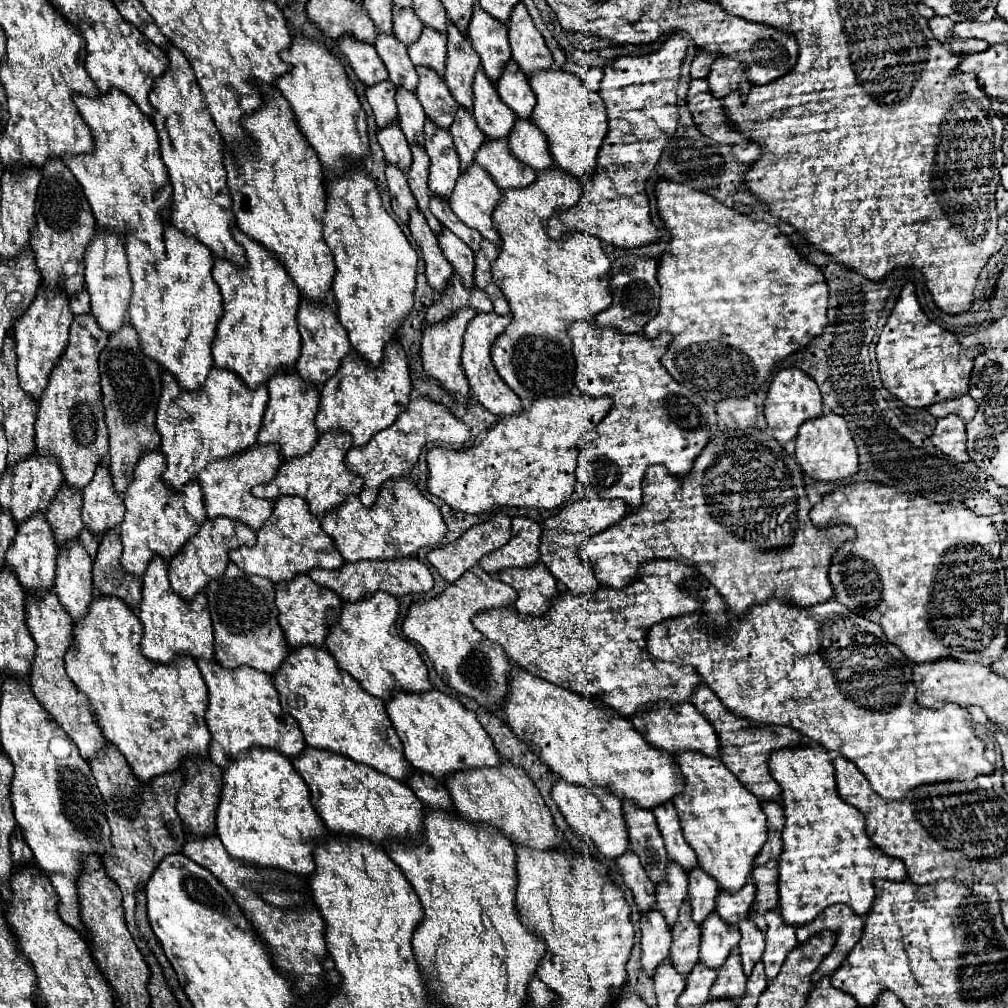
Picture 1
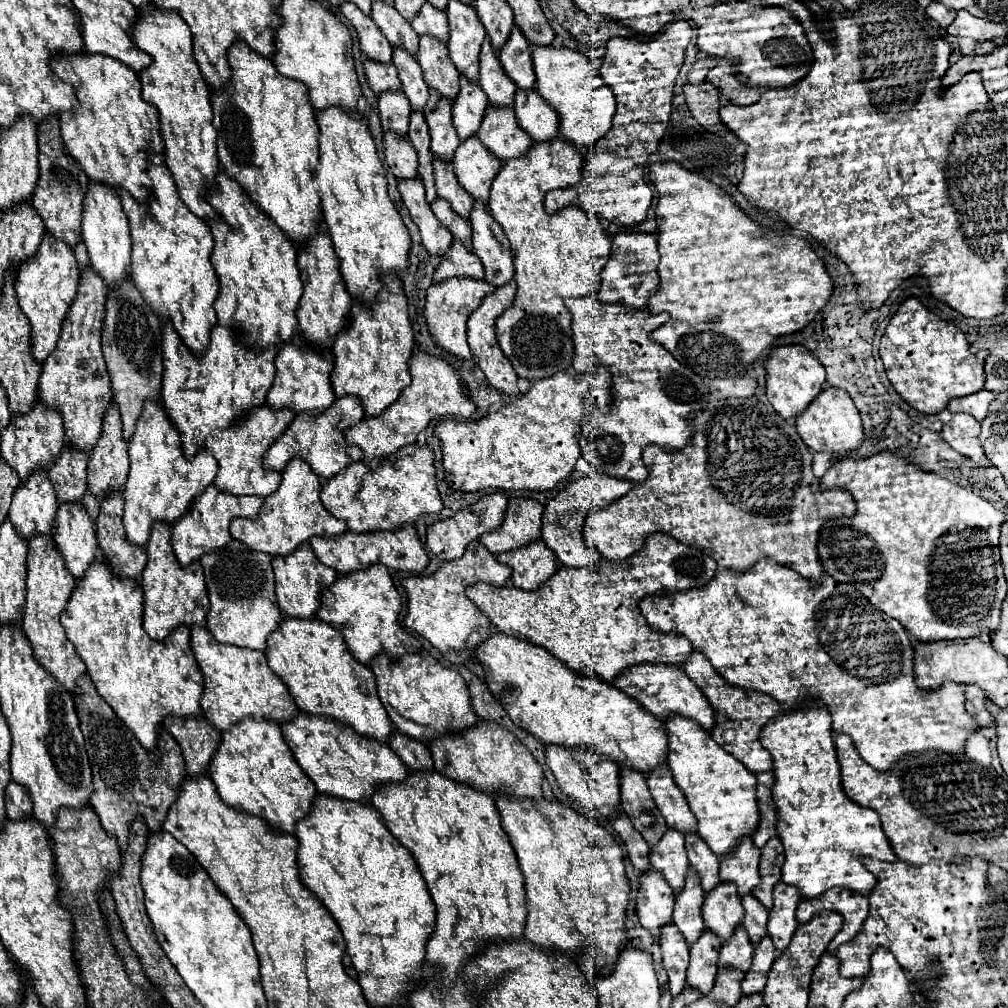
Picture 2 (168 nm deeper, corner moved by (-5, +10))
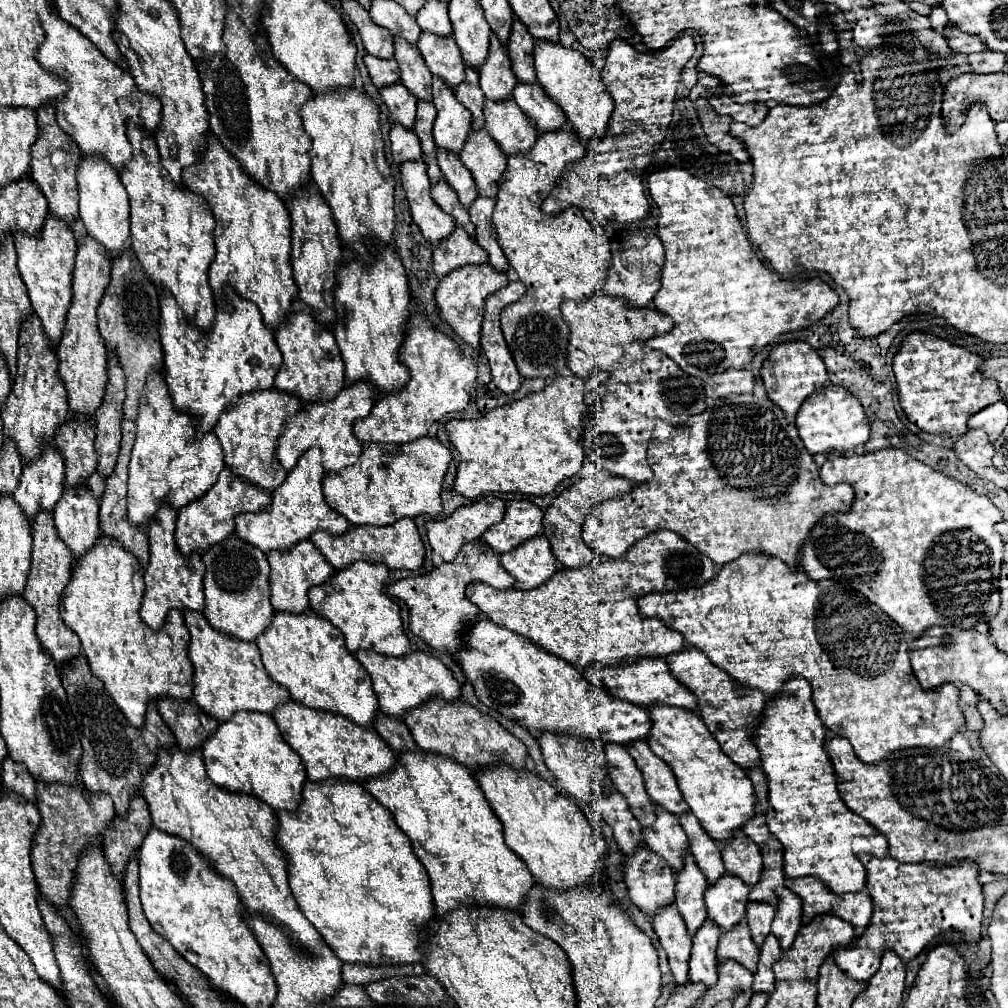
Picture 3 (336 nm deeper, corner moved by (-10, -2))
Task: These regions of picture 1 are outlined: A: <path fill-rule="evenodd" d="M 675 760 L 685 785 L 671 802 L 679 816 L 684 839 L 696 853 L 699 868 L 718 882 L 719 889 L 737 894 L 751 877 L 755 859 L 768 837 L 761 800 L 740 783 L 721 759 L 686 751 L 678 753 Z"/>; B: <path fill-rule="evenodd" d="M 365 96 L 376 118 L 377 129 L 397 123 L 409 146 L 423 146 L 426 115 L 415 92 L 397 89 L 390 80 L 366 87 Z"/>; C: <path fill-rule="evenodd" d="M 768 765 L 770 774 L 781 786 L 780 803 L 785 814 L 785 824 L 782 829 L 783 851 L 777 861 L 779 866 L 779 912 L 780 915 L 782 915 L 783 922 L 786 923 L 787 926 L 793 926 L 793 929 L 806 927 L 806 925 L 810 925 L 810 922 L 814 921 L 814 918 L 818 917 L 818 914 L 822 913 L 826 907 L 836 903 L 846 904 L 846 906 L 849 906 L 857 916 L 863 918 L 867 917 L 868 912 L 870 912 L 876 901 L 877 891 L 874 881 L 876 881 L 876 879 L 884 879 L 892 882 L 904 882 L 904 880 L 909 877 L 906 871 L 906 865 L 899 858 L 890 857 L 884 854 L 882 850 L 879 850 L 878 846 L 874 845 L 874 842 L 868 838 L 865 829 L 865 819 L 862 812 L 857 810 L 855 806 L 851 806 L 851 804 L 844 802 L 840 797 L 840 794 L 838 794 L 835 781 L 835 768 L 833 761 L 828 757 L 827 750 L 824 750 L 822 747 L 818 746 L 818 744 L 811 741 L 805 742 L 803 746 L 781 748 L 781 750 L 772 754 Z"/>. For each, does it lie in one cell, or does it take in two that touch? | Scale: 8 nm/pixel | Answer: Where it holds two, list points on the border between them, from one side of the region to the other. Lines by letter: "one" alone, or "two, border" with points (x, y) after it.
A: one
B: two, border (397, 89), (394, 94), (397, 122)
C: one

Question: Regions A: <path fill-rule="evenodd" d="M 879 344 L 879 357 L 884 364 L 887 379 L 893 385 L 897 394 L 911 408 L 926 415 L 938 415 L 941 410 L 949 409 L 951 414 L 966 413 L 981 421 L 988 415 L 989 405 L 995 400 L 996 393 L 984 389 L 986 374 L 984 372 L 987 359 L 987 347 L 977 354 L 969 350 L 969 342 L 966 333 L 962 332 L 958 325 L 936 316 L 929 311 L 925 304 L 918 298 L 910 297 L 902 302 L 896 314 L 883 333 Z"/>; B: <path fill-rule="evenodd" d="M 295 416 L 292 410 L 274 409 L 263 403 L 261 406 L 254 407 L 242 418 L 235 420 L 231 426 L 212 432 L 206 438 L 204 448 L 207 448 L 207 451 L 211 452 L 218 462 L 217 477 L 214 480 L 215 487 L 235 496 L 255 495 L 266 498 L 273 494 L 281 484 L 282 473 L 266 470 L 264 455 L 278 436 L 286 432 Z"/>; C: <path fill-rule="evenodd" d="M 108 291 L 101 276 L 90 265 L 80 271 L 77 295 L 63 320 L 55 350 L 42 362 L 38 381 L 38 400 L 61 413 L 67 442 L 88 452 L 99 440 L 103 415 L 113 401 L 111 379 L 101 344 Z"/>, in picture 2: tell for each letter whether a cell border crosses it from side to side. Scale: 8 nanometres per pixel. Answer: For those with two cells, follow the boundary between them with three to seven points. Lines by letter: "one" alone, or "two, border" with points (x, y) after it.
A: two, border (983, 389), (961, 397), (954, 397), (947, 404), (948, 407)
B: one
C: one

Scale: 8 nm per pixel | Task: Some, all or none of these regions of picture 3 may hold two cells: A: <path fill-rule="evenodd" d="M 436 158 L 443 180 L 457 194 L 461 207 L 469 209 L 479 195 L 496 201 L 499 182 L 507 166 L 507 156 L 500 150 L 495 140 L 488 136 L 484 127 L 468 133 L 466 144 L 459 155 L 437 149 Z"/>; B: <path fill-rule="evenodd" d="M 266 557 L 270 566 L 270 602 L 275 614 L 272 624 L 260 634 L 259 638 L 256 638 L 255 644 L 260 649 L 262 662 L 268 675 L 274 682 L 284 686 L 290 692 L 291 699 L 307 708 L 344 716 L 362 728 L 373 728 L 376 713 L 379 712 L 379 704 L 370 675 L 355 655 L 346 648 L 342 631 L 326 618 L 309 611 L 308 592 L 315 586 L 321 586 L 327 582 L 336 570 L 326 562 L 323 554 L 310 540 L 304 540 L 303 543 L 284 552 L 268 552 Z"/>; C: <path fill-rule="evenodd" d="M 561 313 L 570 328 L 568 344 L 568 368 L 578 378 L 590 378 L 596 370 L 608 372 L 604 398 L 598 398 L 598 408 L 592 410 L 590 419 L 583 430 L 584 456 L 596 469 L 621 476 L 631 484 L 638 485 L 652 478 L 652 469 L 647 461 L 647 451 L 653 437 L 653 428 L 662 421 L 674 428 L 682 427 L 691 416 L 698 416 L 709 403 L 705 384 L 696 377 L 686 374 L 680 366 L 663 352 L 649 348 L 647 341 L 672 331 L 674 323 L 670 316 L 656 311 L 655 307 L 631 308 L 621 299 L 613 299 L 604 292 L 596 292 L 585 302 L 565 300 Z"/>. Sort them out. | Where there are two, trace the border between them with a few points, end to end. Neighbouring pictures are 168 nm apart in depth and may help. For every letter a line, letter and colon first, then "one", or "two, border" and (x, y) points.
A: two, border (459, 155), (460, 162), (469, 171), (475, 189), (479, 194)
B: two, border (308, 611), (301, 613), (275, 612)
C: one

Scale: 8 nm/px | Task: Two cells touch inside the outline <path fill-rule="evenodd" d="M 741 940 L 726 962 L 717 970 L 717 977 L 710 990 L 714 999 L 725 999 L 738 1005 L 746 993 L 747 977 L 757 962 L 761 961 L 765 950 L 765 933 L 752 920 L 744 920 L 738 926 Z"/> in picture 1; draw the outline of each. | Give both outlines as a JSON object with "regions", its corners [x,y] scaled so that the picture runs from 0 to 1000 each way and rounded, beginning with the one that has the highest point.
{"regions":[[[[738,913],[732,919],[735,933],[733,935],[734,953],[738,967],[743,969],[751,954],[755,953],[759,942],[759,926],[755,925],[746,913]]],[[[733,939],[728,940],[720,954],[711,962],[711,969],[704,982],[708,991],[719,991],[732,997],[740,985],[741,969],[734,953]]]]}

